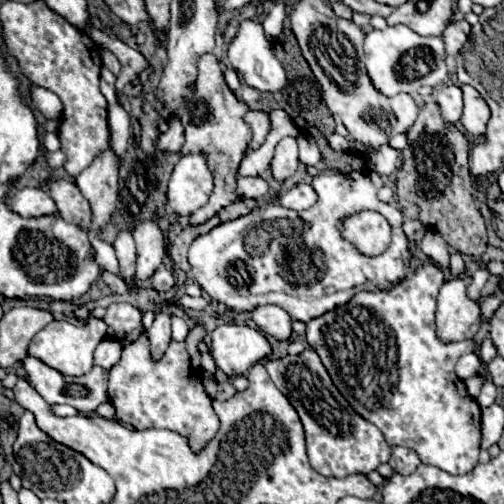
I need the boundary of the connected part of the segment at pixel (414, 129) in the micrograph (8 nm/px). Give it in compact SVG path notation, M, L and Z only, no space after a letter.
M427 102L419 110L415 124L407 130L407 148L401 150L403 164L397 170L397 200L399 200L401 212L407 218L417 218L425 226L437 230L445 238L445 242L453 246L457 252L479 258L487 246L487 228L481 212L477 212L477 206L475 206L471 176L467 168L467 152L469 152L467 134L443 118L437 102Z

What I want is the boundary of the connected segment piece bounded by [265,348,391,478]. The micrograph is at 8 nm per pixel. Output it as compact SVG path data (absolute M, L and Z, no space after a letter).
M305 350L299 356L285 356L279 360L267 360L265 368L273 384L287 396L297 410L307 442L307 456L311 466L323 476L345 478L349 474L369 474L391 458L391 446L383 438L375 424L369 424L359 416L351 404L333 386L325 366L315 350Z

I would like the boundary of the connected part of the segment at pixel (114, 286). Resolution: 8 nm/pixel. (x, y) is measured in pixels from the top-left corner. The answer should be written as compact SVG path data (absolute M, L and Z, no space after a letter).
M103 272L103 280L109 284L109 288L111 288L115 294L129 294L127 284L125 284L121 278L113 276L111 272Z

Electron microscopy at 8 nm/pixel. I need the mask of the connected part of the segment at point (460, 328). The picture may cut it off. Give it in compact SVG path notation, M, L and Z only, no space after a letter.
M463 274L443 284L437 298L437 334L445 342L475 338L481 328L481 306L467 296L471 276Z

